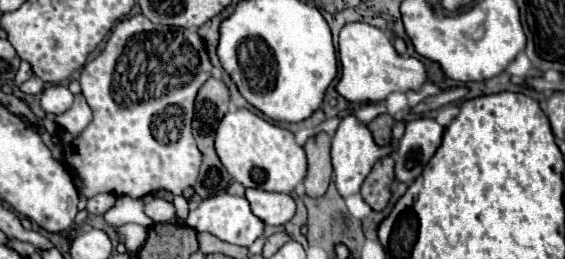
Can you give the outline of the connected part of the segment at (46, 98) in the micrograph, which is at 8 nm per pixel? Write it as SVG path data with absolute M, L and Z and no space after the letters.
M49 84L41 94L41 108L49 114L63 114L73 104L73 94L67 86L61 84Z

